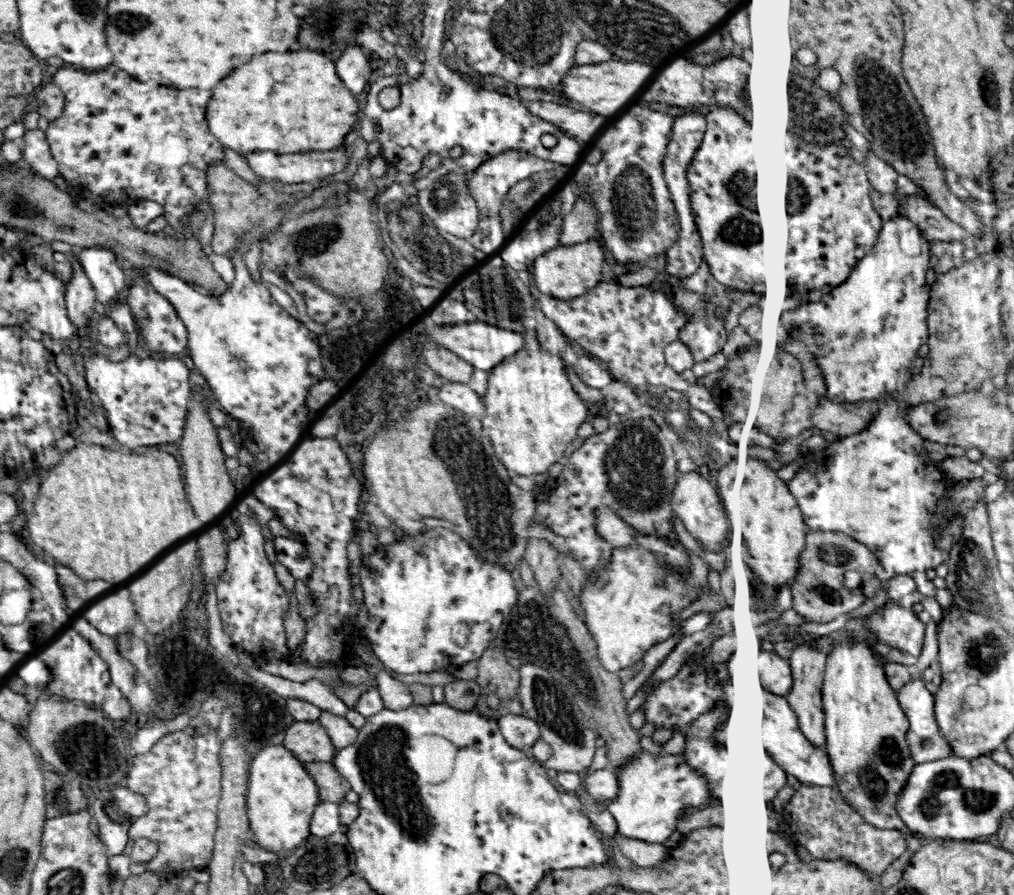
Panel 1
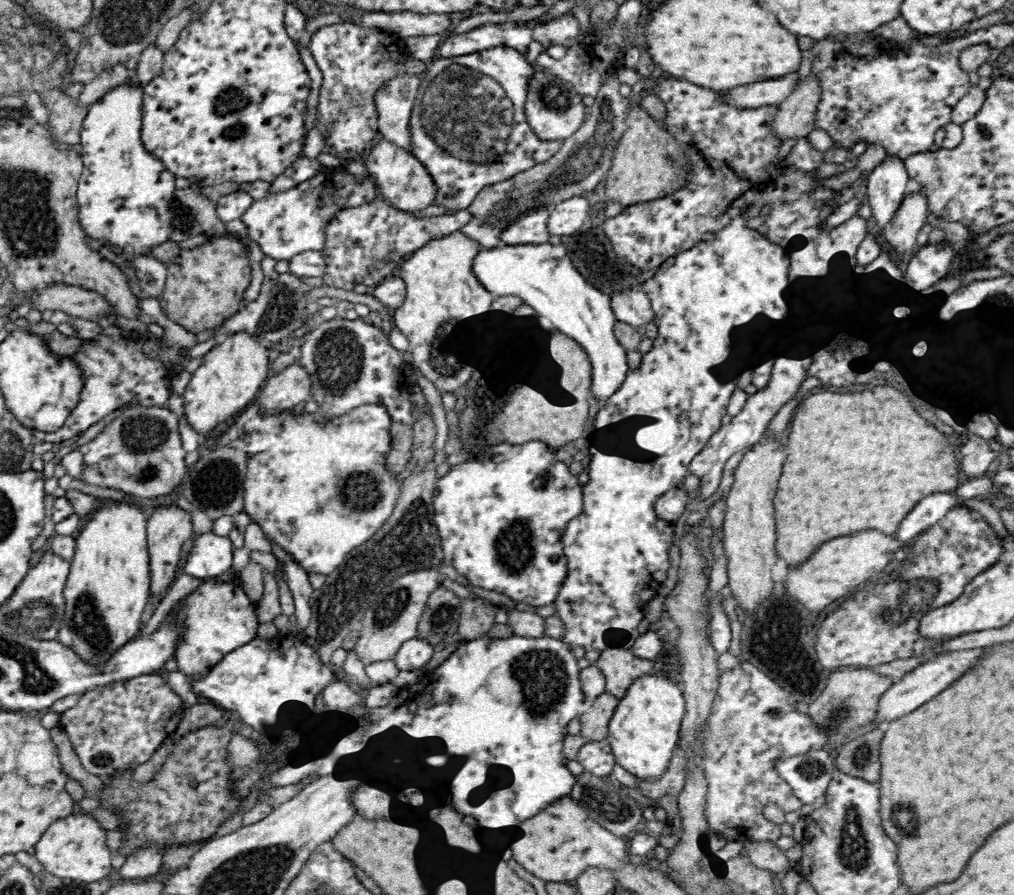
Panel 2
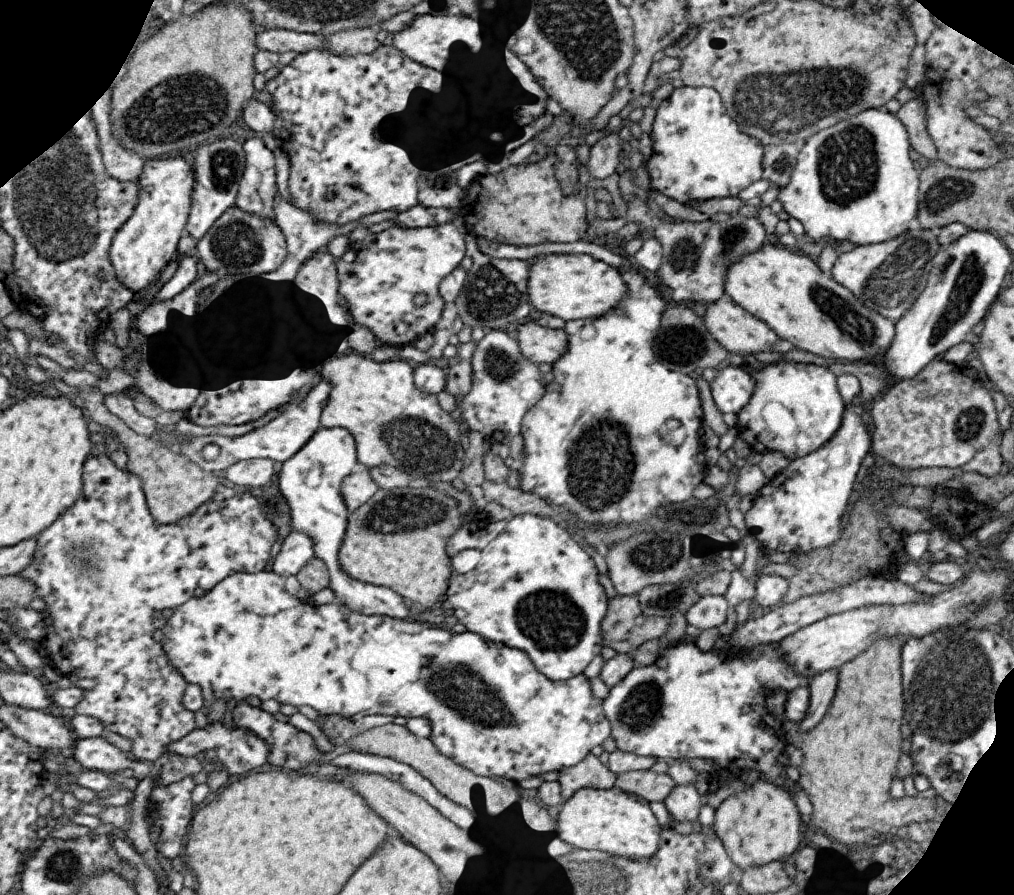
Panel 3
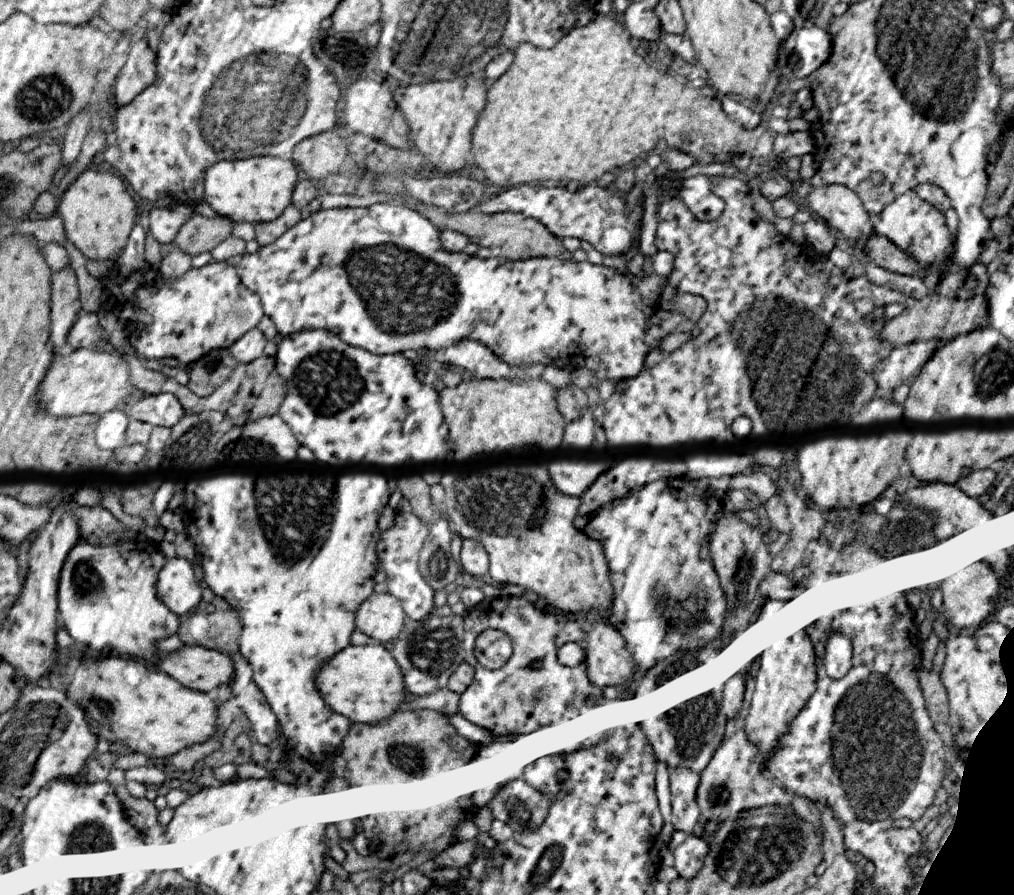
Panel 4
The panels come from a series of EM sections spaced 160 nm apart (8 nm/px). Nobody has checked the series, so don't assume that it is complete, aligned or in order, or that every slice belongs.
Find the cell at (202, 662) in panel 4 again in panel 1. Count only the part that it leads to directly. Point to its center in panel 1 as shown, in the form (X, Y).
(807, 664)

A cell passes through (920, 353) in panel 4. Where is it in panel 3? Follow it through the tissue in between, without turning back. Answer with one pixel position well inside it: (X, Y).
(1, 562)

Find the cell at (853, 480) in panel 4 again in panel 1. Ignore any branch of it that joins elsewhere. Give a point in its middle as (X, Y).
(291, 103)

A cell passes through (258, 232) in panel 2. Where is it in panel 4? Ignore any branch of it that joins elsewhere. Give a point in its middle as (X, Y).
(516, 698)

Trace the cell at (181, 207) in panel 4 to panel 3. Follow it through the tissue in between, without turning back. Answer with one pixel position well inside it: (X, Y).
(684, 802)

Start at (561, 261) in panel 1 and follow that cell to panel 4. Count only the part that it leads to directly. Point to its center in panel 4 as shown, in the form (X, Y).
(609, 659)

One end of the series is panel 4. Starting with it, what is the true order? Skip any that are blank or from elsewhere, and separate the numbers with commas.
4, 3, 2, 1

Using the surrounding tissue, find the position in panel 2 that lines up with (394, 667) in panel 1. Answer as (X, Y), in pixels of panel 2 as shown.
(551, 600)

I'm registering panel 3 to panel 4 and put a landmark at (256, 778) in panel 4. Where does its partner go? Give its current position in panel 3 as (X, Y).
(673, 202)

